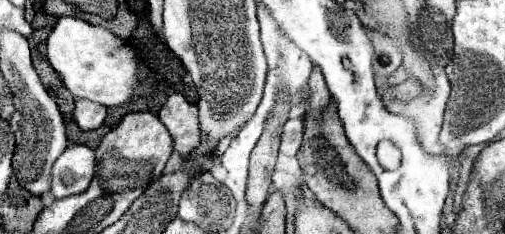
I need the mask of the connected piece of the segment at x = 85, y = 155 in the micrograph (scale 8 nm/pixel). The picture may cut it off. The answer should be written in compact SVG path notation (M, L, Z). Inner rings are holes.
M69 144L69 148L53 164L51 192L55 198L81 194L93 180L95 154L85 144Z

